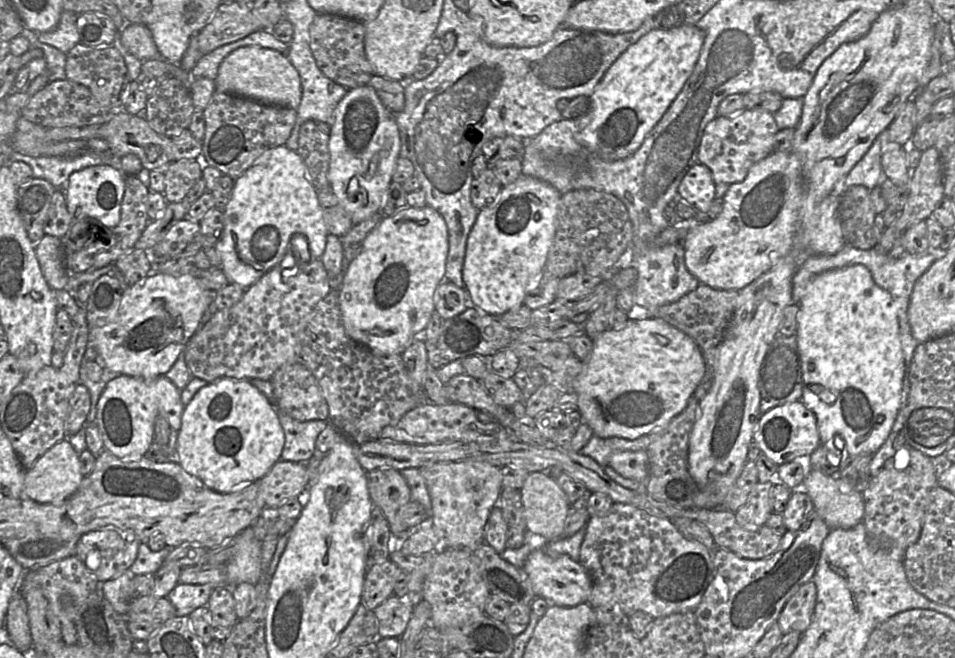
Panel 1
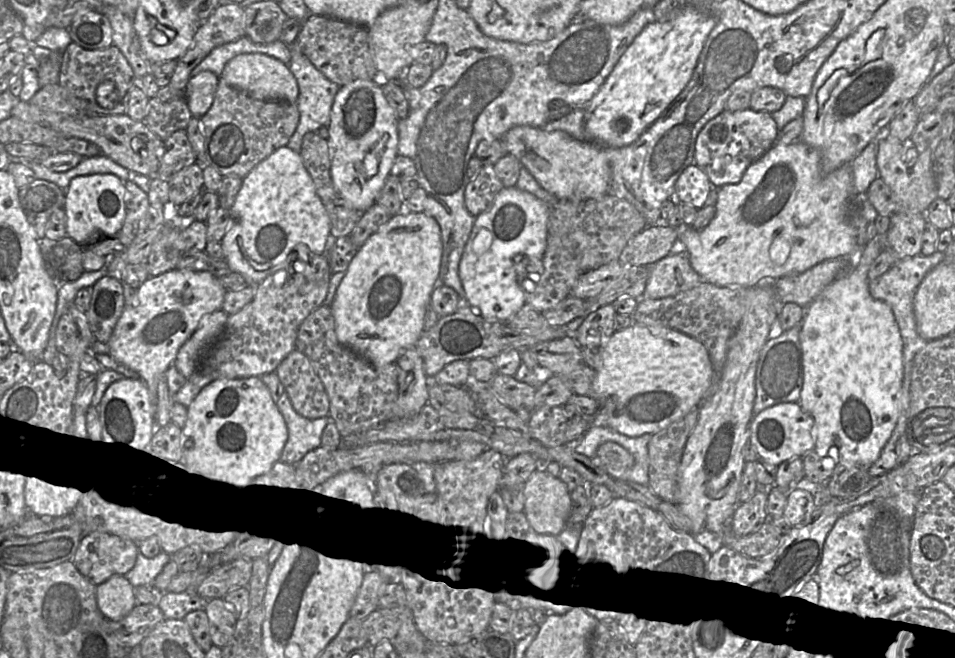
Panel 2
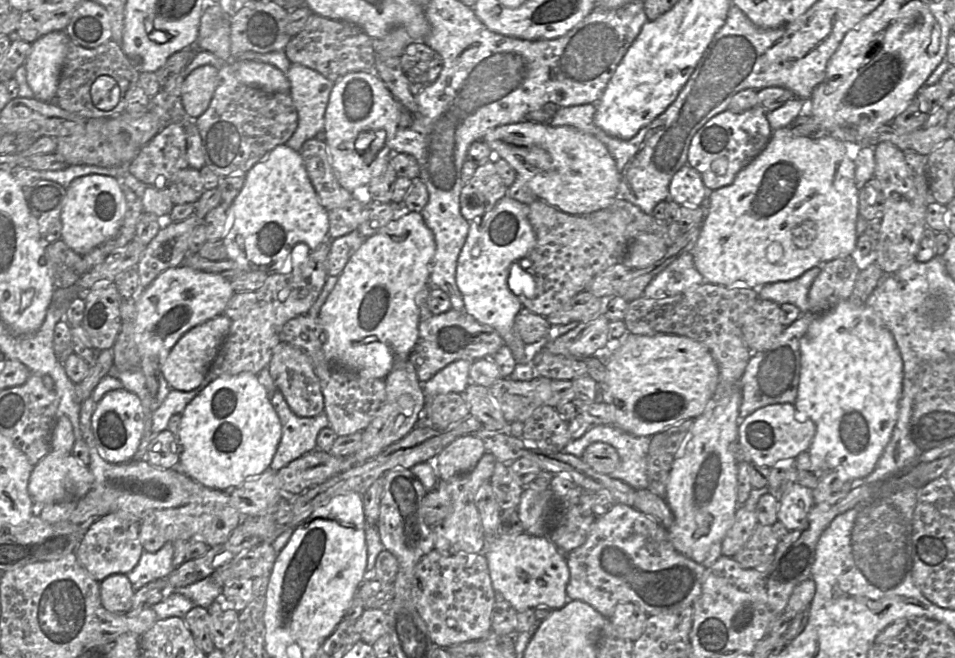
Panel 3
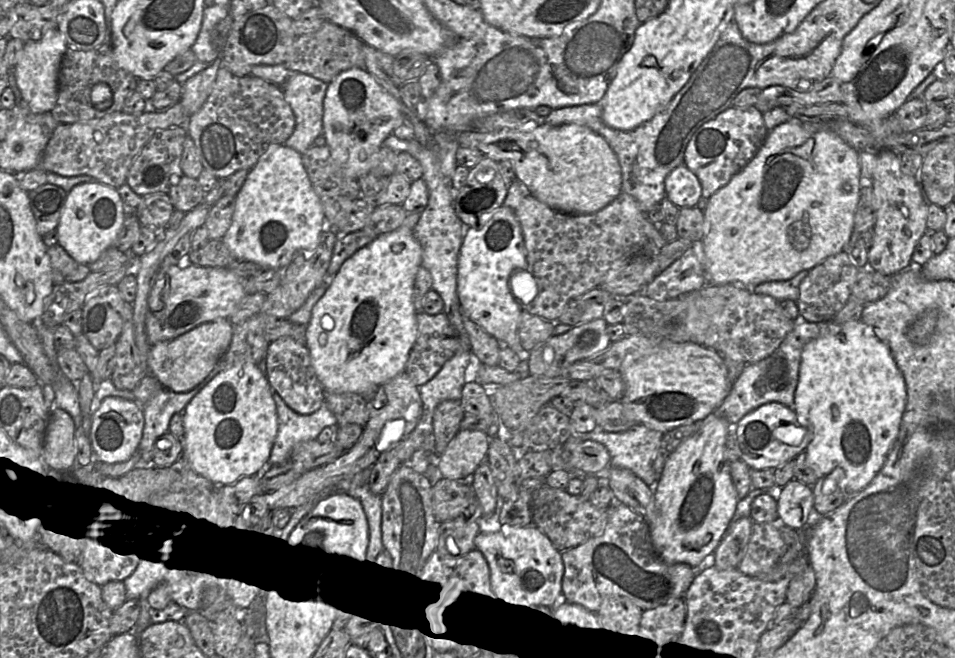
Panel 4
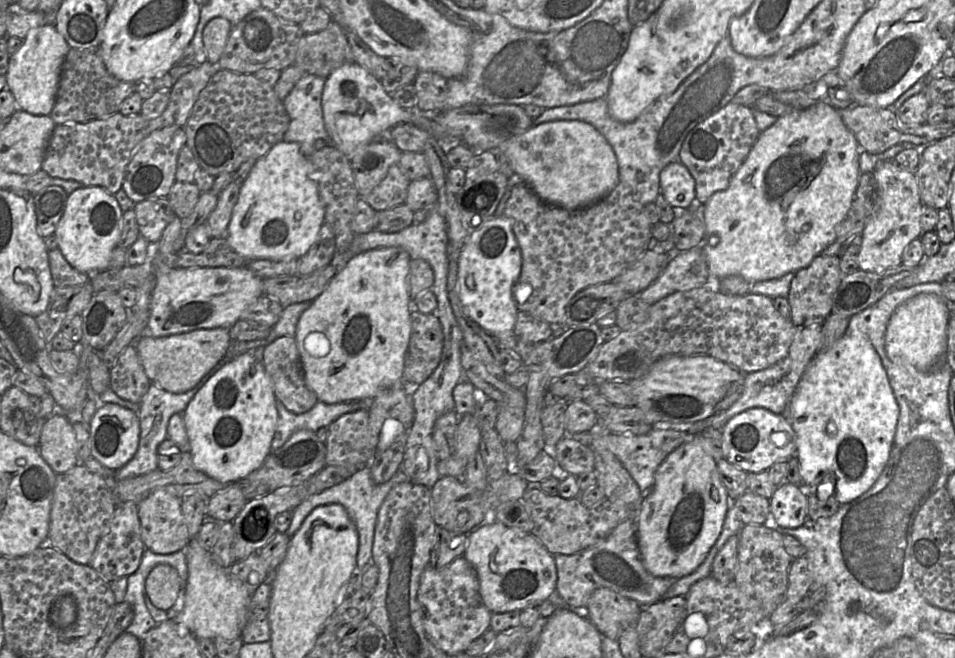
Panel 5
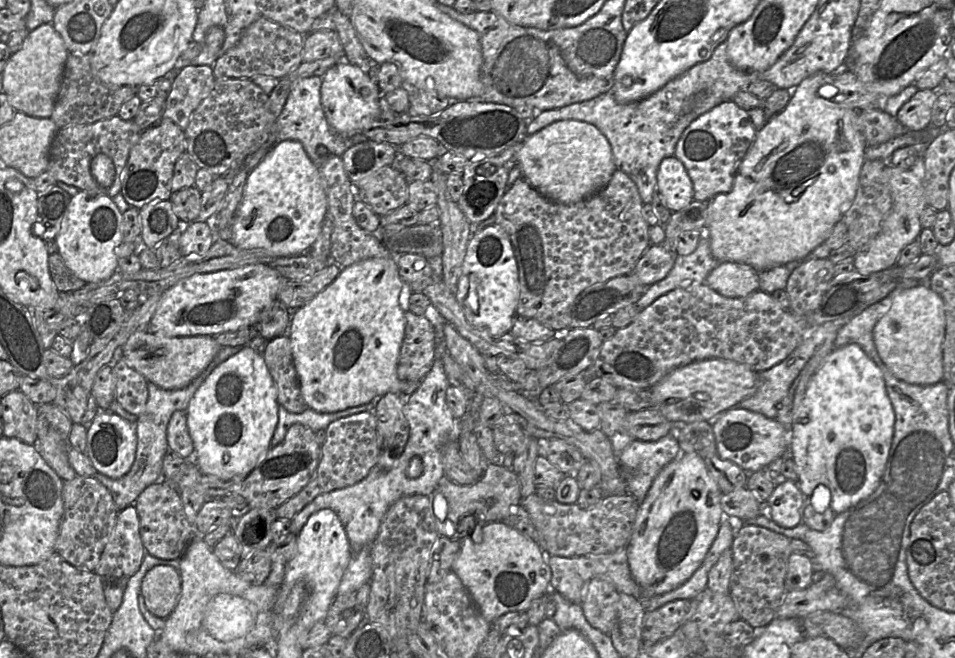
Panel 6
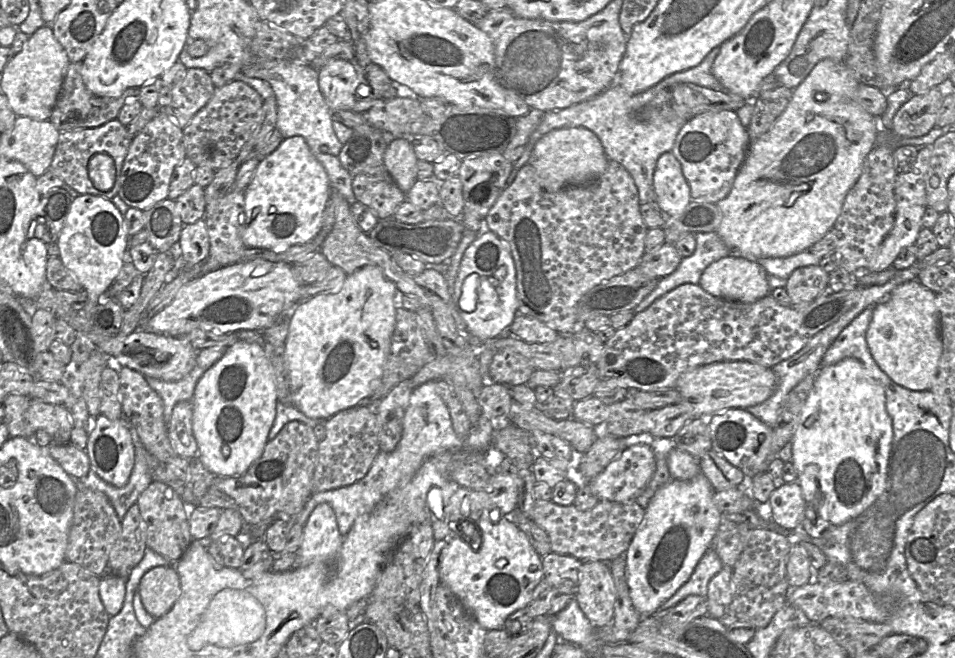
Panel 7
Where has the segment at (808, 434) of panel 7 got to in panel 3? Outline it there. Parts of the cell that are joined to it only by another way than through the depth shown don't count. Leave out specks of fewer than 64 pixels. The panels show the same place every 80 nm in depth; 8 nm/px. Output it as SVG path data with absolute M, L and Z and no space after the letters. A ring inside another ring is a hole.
M844 300L828 312L815 316L800 340L800 381L794 403L798 414L813 421L816 427L807 450L814 469L828 473L837 469L843 481L867 477L892 436L902 389L901 354L892 333L871 308Z

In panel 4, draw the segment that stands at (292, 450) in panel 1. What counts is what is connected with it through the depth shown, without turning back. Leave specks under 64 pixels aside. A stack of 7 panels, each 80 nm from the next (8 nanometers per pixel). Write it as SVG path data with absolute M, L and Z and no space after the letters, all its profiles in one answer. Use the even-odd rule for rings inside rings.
M273 392L273 399L278 415L278 433L269 461L255 475L259 478L271 467L287 462L295 445L316 440L323 428L337 424L334 414L325 403L312 414L300 415L291 410L276 392Z

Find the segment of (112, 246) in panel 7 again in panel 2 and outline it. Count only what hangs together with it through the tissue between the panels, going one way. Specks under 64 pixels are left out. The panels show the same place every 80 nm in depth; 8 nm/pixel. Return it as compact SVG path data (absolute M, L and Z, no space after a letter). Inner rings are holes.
M92 174L73 178L65 190L66 237L87 246L103 237L116 237L125 216L124 181L113 174Z

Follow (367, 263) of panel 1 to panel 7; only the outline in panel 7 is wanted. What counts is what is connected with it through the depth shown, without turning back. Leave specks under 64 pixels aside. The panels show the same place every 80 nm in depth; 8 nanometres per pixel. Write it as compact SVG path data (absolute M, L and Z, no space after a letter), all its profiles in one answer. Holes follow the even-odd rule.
M366 265L348 274L339 289L333 289L314 295L309 299L301 300L295 306L285 341L285 358L292 404L303 414L312 419L329 419L342 410L356 406L362 399L371 397L374 394L383 376L384 365L389 354L391 338L395 329L396 308L394 306L394 297L396 291L396 285L384 275L380 267Z

